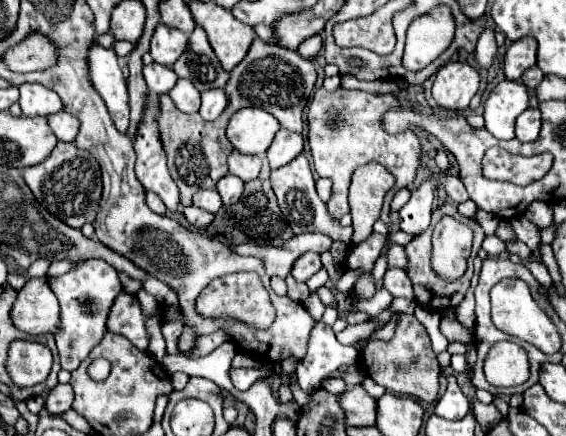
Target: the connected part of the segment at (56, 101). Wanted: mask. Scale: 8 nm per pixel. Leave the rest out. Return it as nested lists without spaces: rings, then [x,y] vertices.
[[[23,83],[19,87],[21,97],[19,105],[23,109],[23,115],[27,117],[47,117],[53,113],[59,113],[63,109],[59,95],[55,95],[51,89],[37,85],[37,83]]]

